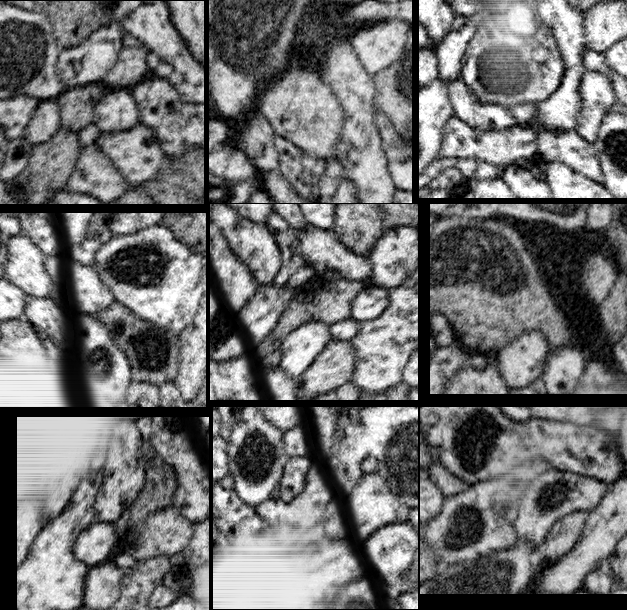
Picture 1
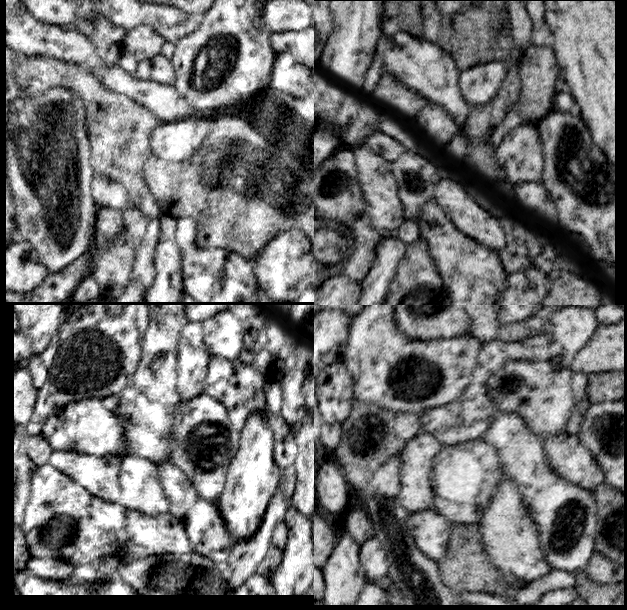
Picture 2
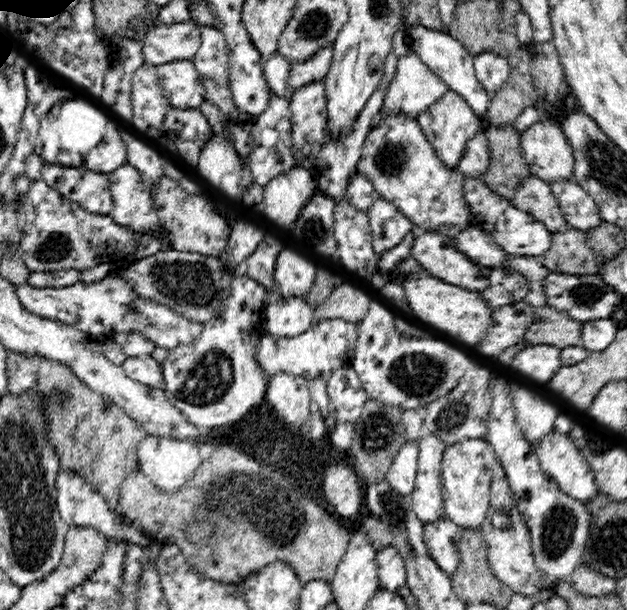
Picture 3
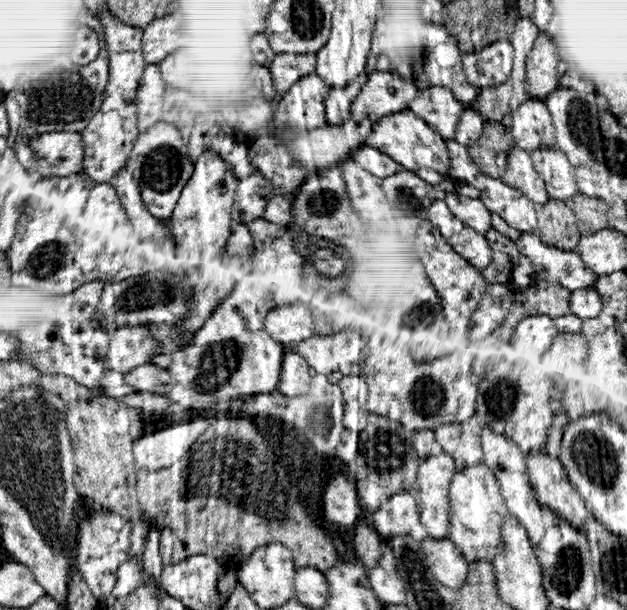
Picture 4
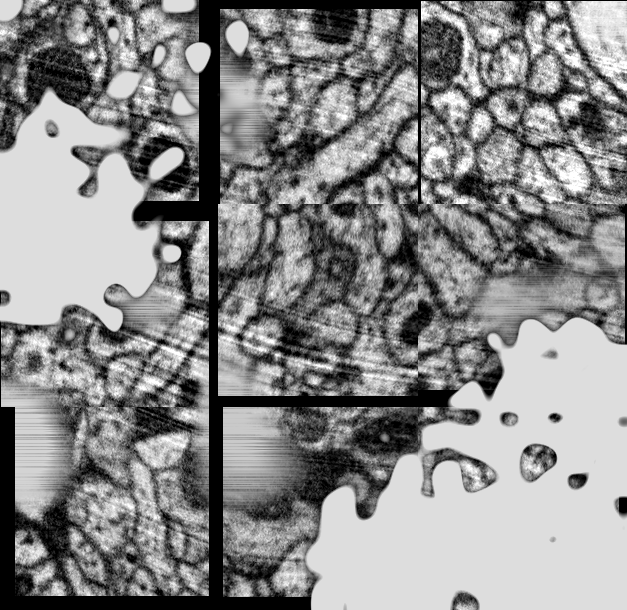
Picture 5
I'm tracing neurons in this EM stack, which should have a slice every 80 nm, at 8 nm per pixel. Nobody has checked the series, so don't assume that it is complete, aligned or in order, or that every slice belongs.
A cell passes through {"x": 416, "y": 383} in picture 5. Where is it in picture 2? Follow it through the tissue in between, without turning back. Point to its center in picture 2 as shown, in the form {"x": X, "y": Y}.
{"x": 414, "y": 377}

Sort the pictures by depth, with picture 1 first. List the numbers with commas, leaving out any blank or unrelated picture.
1, 5, 4, 2, 3

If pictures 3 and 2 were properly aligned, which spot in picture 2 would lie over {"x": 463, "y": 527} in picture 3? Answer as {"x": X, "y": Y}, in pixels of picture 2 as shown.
{"x": 453, "y": 521}

